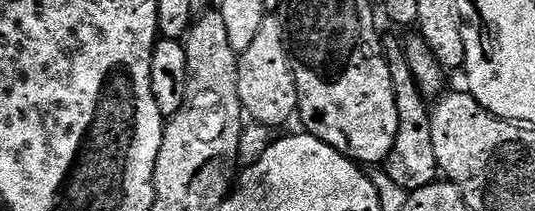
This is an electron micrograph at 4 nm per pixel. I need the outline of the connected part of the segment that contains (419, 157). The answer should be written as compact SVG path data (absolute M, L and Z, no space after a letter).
M386 34L382 38L381 47L385 50L387 69L391 69L391 85L395 89L395 109L399 109L399 129L395 133L395 141L391 145L391 153L385 159L383 170L395 186L402 187L402 192L418 191L438 182L439 179L439 168L435 161L435 145L431 142L430 108L427 106L425 96L417 88L415 77L407 65L402 40Z

